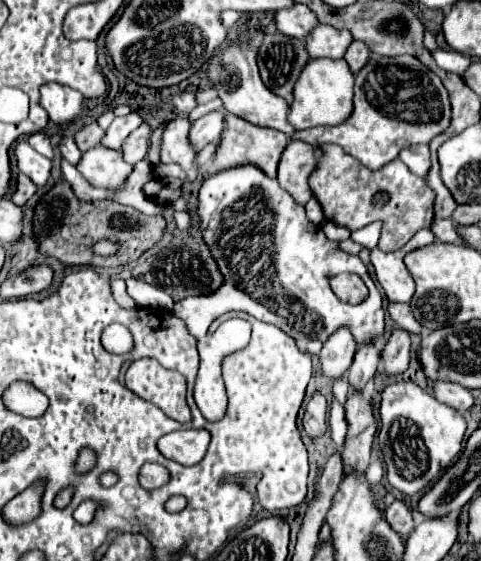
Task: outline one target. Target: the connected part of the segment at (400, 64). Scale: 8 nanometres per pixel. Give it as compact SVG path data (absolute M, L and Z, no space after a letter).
M400 55L400 57L382 57L380 59L370 59L362 71L354 77L354 111L352 115L336 125L336 127L314 127L306 131L296 131L290 139L302 139L310 145L322 145L322 143L336 143L340 145L346 153L356 157L364 167L376 171L382 165L390 163L392 159L398 157L400 149L412 145L412 143L430 143L432 137L442 133L450 123L450 101L448 93L442 85L442 81L428 69L424 67L416 57L412 55Z

